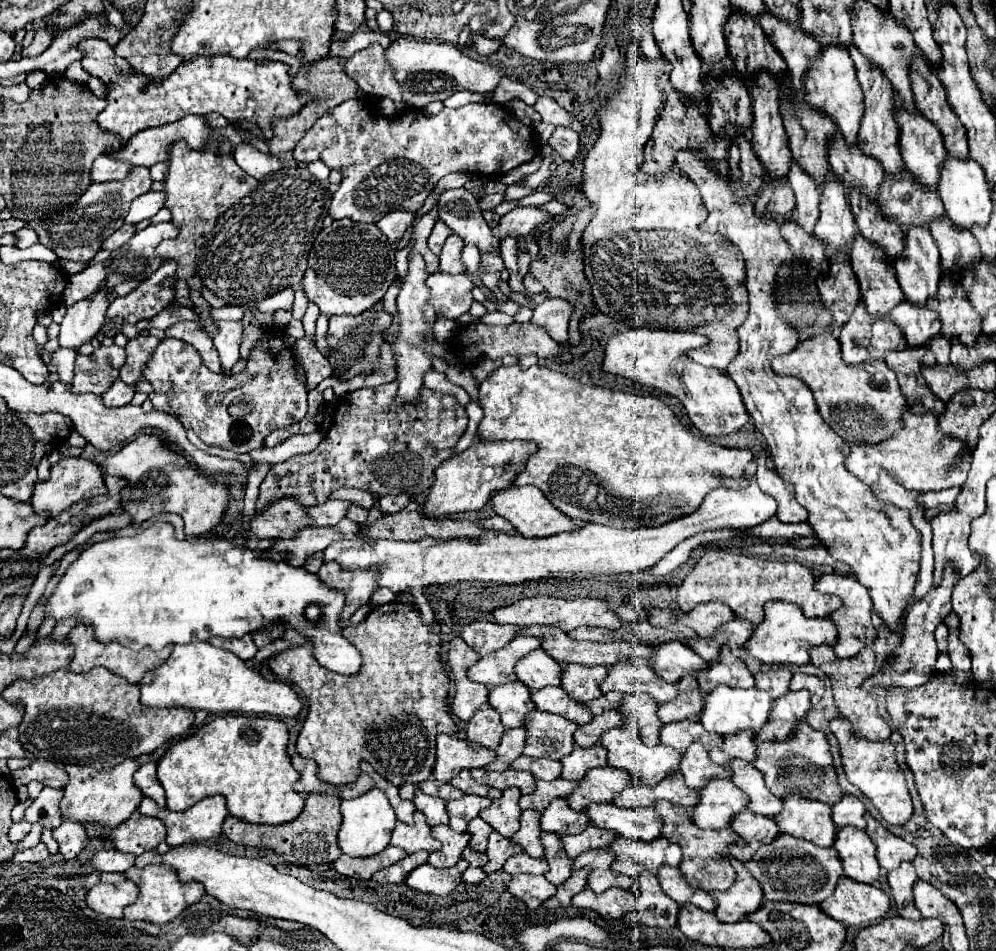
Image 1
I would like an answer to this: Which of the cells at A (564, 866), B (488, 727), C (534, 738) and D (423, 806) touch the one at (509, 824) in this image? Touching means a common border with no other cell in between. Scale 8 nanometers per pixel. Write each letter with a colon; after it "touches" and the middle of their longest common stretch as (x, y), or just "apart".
A: apart
B: apart
C: apart
D: apart

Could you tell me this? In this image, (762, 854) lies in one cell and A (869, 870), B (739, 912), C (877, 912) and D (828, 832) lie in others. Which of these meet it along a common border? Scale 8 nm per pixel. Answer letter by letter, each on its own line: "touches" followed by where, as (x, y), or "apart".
A: touches (840, 859)
B: touches (756, 879)
C: touches (833, 891)
D: touches (807, 839)

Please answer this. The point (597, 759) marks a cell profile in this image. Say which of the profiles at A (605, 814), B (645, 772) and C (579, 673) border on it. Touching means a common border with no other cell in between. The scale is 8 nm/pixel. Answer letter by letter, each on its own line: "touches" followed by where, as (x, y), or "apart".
A: apart
B: touches (606, 751)
C: apart

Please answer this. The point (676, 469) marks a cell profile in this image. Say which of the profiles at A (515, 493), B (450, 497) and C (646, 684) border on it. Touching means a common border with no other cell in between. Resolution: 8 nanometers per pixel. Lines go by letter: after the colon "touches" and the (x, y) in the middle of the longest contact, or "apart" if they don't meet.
A: touches (549, 501)
B: touches (510, 440)
C: apart

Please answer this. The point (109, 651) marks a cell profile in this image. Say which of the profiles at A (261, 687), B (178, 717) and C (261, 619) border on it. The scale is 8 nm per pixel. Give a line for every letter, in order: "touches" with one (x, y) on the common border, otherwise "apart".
A: touches (159, 665)
B: touches (106, 669)
C: touches (122, 643)

